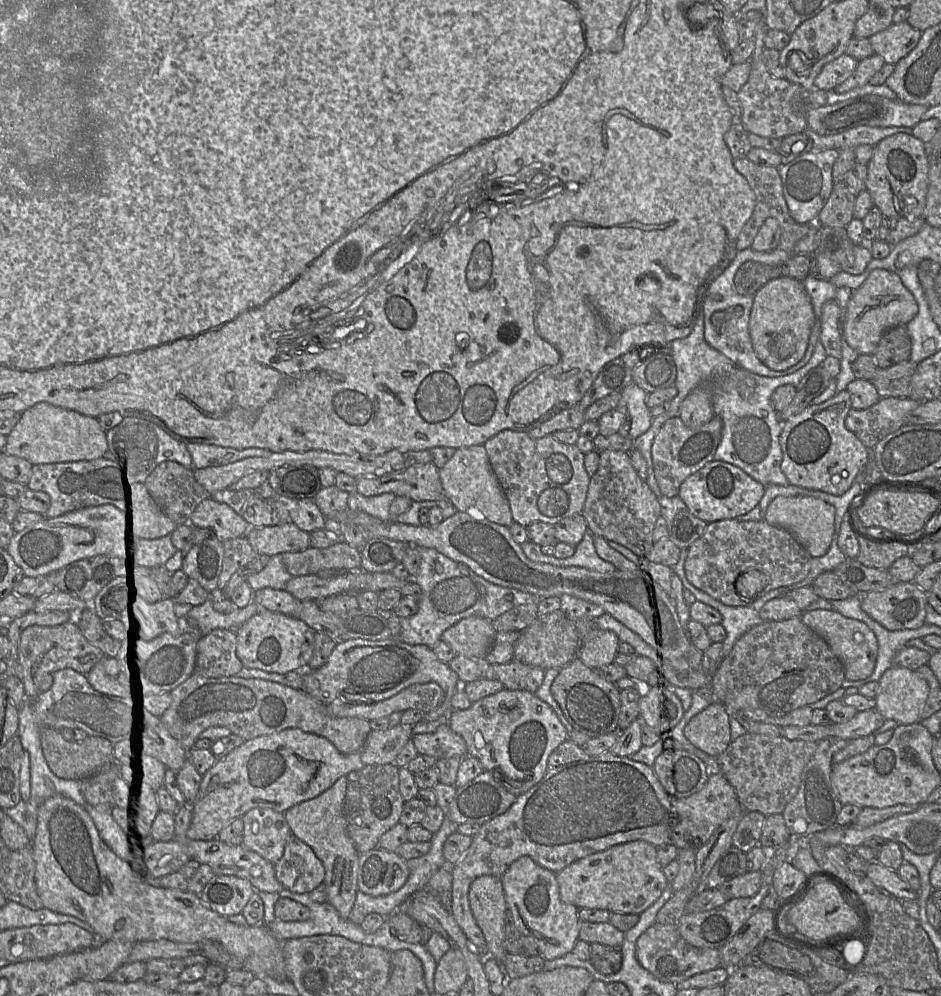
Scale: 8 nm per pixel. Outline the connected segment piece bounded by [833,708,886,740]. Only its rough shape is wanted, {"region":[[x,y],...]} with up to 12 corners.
{"region":[[876,708],[834,724],[834,735],[853,740],[872,734],[886,719]]}

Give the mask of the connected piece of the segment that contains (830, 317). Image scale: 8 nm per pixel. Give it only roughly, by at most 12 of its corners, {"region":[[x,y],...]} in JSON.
{"region":[[823,306],[820,341],[827,355],[841,359],[840,307]]}

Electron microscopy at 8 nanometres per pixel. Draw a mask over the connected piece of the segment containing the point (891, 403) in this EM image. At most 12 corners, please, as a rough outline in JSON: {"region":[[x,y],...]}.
{"region":[[882,397],[851,408],[845,426],[868,449],[906,425],[920,402]]}

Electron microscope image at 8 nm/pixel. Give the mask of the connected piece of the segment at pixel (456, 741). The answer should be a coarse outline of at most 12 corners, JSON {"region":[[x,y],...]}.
{"region":[[448,725],[413,734],[419,754],[436,760],[467,756],[464,739]]}

